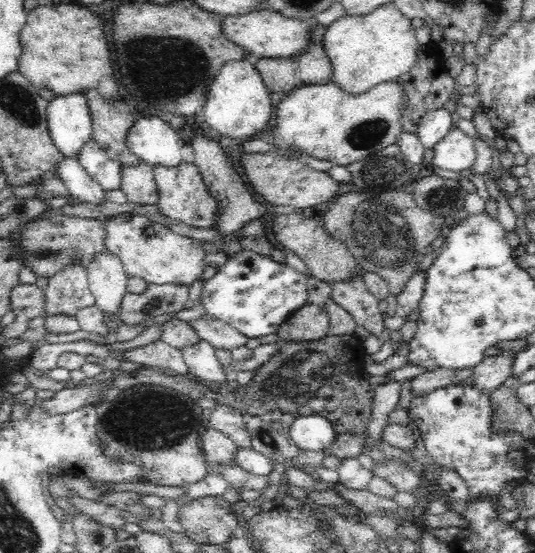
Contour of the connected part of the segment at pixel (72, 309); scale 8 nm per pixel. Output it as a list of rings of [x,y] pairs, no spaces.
[[[72,263],[68,268],[62,268],[60,272],[56,272],[48,280],[44,296],[46,296],[46,305],[44,305],[44,313],[40,316],[45,318],[56,314],[66,314],[79,318],[84,308],[95,306],[95,297],[88,285],[87,269],[80,263]]]

